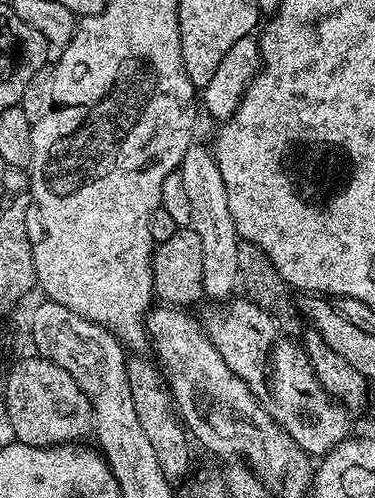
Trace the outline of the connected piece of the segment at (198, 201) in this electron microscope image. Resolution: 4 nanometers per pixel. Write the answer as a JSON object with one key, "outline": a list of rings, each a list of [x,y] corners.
{"outline":[[[200,142],[193,143],[183,156],[178,173],[182,176],[185,193],[189,197],[189,227],[197,233],[198,240],[201,241],[204,293],[209,299],[212,297],[212,300],[227,299],[239,281],[237,244],[240,237],[234,228],[225,181],[222,180],[213,151],[206,150]]]}

